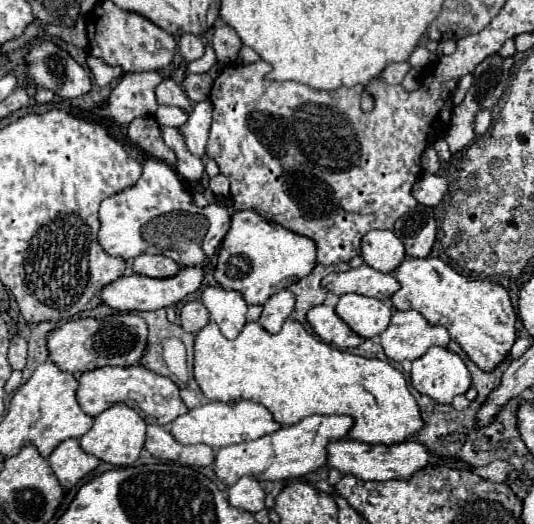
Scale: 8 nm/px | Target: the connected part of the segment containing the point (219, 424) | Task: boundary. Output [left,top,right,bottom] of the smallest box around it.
[169,399,283,449]

